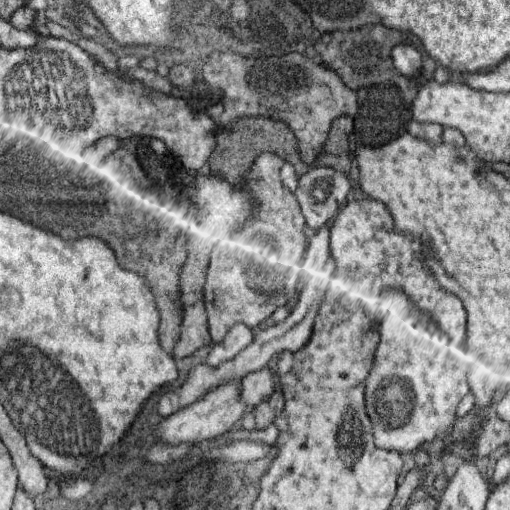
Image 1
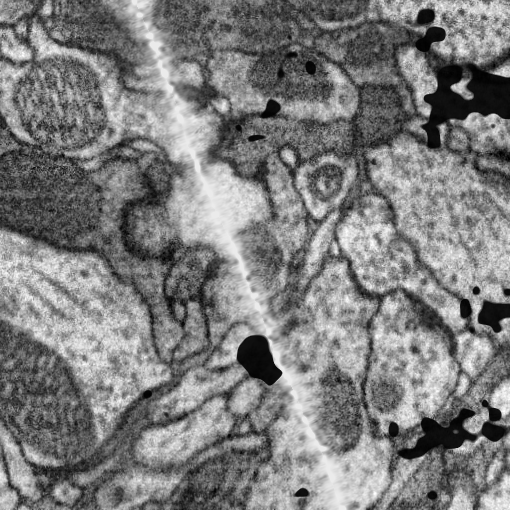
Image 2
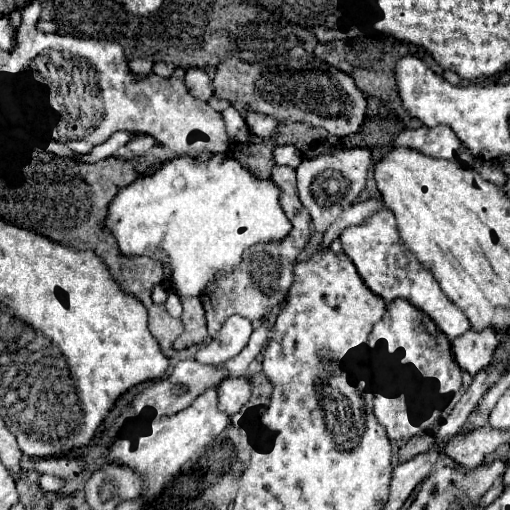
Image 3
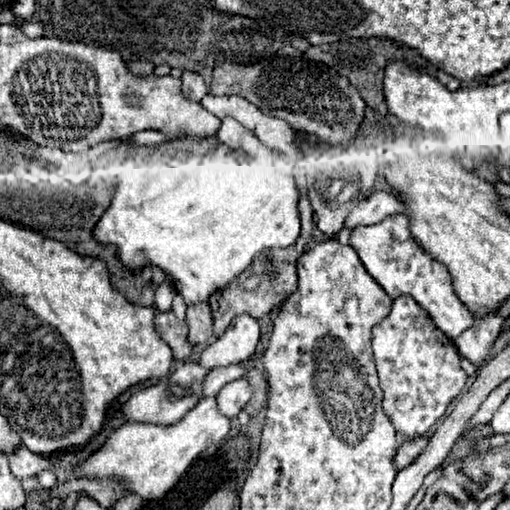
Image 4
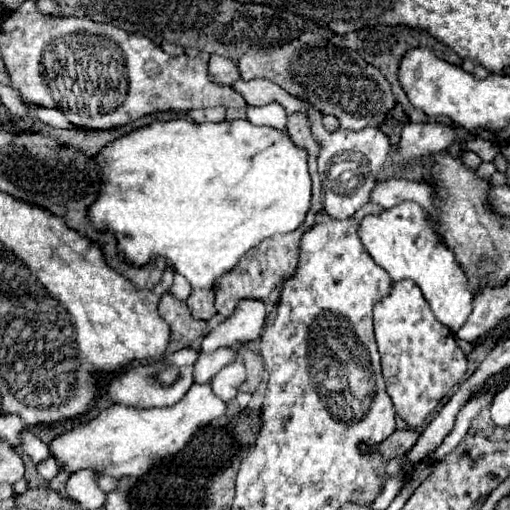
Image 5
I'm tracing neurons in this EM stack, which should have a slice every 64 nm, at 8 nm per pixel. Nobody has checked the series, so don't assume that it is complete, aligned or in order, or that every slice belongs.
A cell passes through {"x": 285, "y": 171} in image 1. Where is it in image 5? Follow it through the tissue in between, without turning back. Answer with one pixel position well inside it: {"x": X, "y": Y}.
{"x": 274, "y": 115}

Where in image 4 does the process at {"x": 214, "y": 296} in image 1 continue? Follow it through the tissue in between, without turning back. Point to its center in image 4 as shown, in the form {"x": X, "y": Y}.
{"x": 264, "y": 286}

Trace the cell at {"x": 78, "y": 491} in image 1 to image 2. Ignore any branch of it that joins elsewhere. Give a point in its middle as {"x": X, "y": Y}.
{"x": 62, "y": 491}

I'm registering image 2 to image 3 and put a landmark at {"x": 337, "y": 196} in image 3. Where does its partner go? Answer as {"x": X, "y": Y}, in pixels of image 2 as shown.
{"x": 334, "y": 188}

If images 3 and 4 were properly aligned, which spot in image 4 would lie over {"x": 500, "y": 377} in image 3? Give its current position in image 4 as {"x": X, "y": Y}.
{"x": 506, "y": 377}

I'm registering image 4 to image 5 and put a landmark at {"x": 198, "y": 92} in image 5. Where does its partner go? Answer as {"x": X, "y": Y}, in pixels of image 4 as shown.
{"x": 175, "y": 113}

